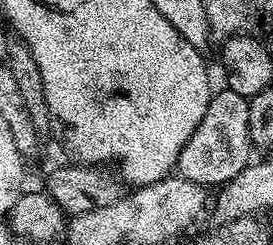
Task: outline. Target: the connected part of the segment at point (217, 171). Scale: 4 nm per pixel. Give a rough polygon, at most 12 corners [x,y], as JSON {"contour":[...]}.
{"contour":[[215,91],[177,175],[227,184],[251,163],[249,99]]}

